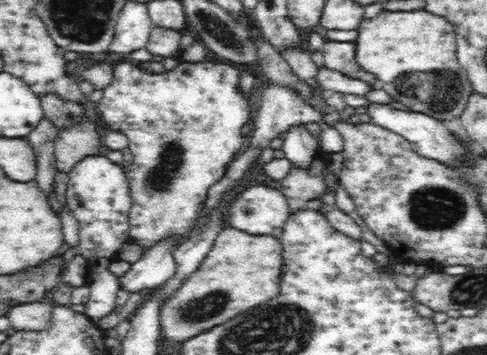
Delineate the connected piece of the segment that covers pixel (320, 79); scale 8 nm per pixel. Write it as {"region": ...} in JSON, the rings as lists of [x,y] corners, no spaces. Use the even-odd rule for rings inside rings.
{"region":[[[327,66],[318,67],[316,80],[318,87],[327,91],[328,94],[341,92],[366,97],[369,92],[375,91],[376,87],[380,86],[380,84],[369,85],[360,79],[344,76],[342,73],[327,68]]]}

